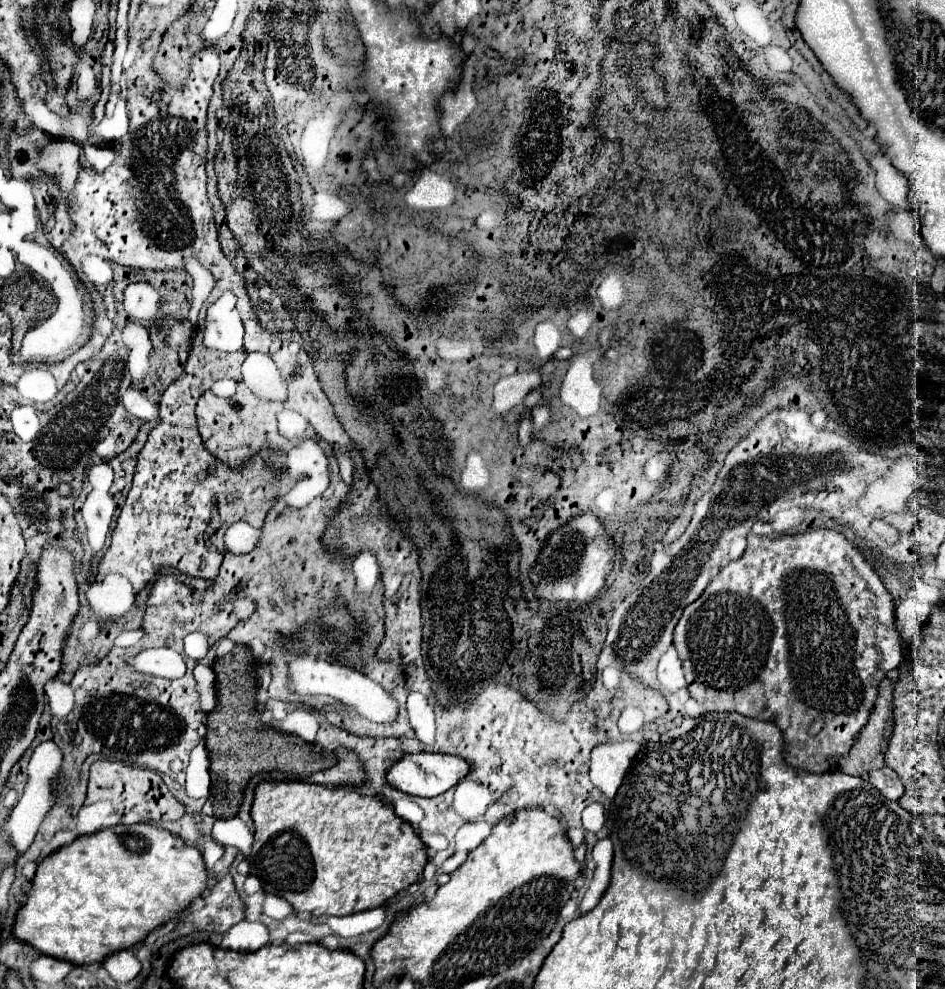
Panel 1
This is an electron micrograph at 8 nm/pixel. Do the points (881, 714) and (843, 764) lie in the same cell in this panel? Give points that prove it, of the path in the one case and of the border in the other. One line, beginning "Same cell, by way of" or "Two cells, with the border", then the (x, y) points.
Same cell, by way of (847, 763)

